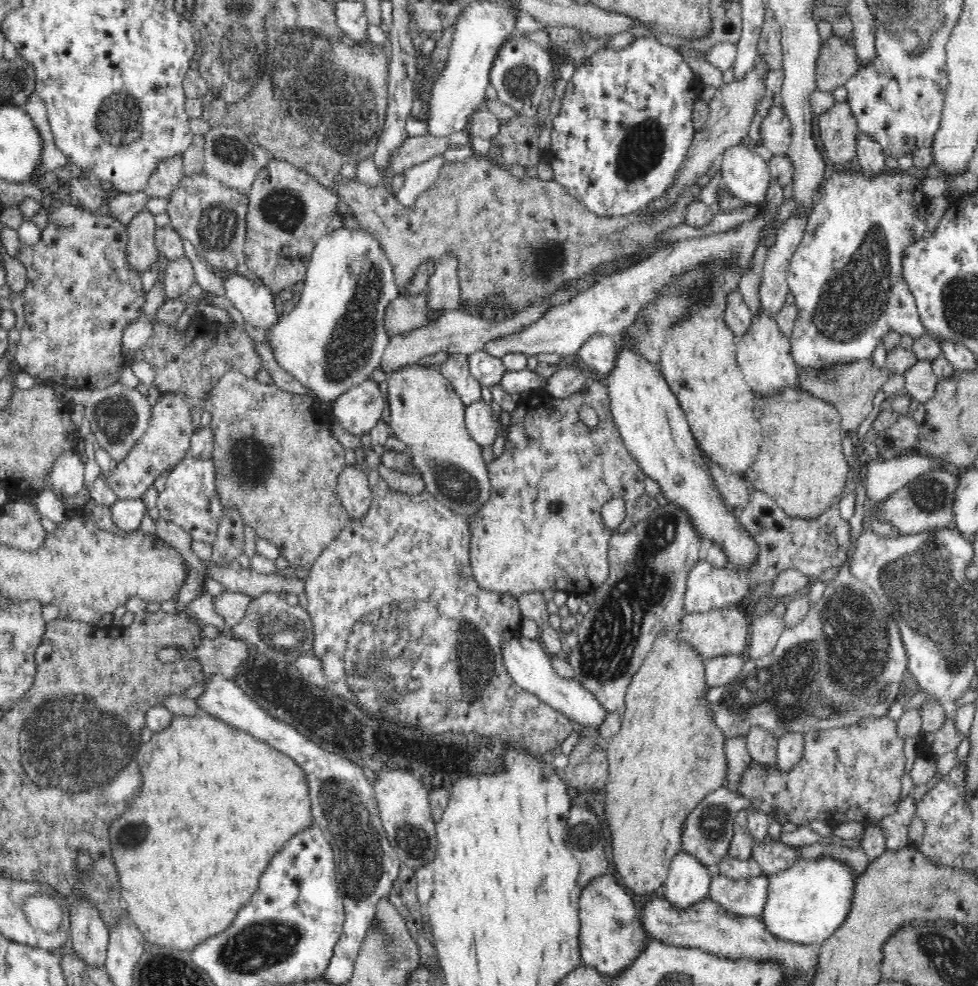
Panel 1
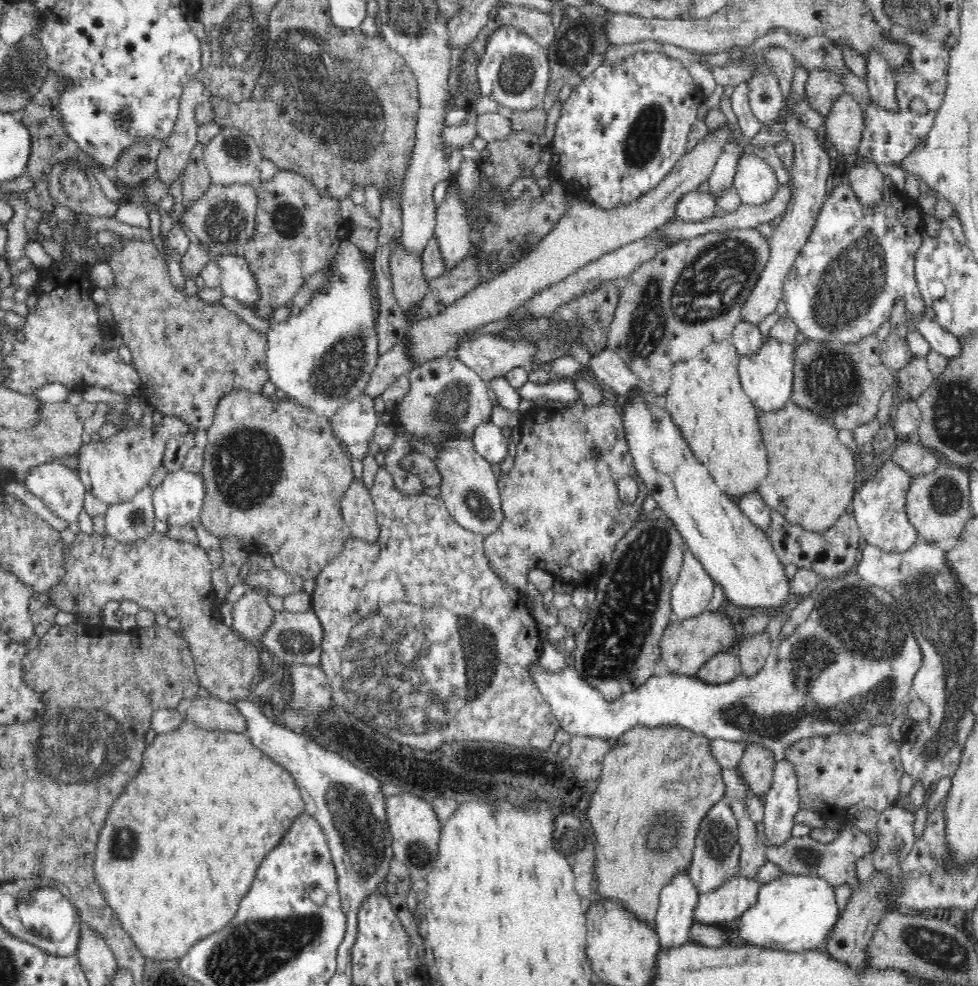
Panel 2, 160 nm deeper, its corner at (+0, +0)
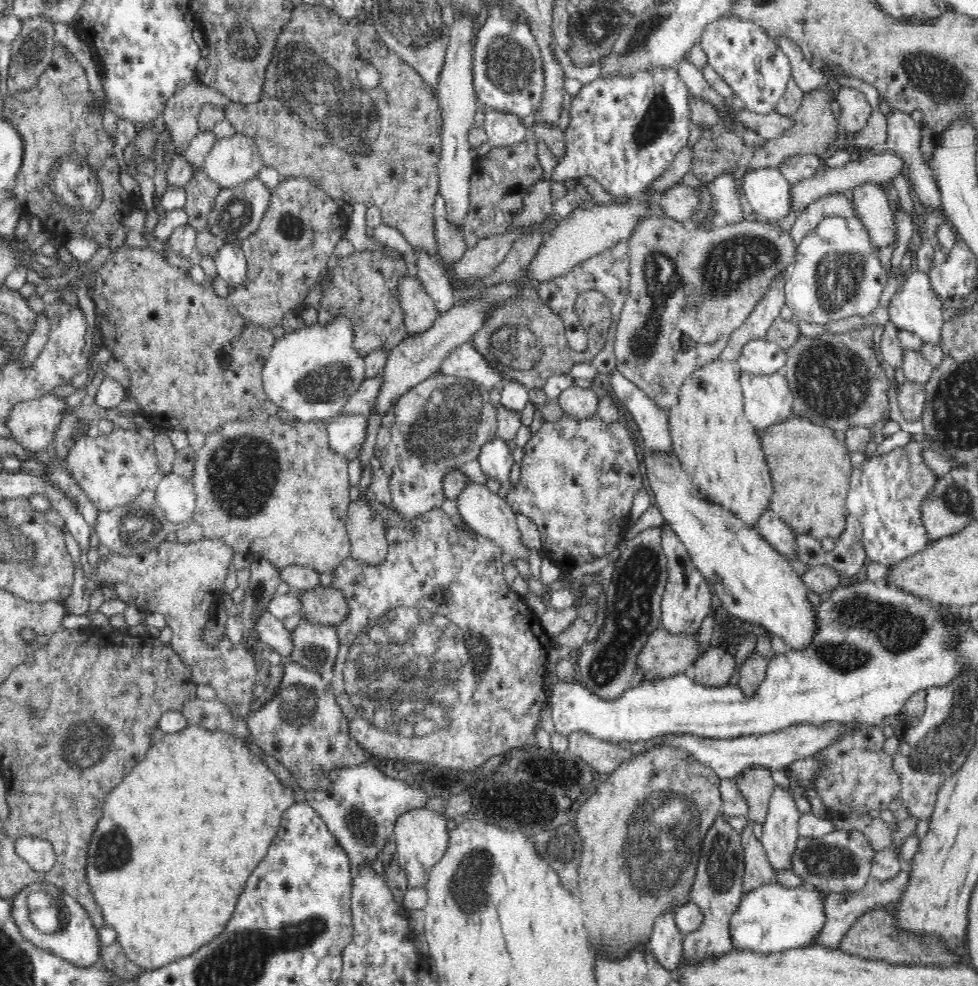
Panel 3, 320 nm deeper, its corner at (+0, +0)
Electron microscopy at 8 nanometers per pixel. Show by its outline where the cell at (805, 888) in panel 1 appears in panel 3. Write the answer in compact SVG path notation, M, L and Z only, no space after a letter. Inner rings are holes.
M773 882L744 893L730 922L735 949L783 954L791 949L814 947L826 922L824 898L825 894L819 889L804 883L788 888Z

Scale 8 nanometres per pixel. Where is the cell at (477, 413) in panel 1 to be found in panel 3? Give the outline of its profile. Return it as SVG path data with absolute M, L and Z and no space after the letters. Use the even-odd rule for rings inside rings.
M497 432L494 438L486 441L481 447L478 462L482 472L488 478L497 480L500 484L506 482L514 464L510 445Z

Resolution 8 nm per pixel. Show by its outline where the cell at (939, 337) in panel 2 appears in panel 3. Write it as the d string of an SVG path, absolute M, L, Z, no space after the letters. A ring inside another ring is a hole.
M914 269L912 274L903 282L890 300L888 306L890 321L900 330L912 332L918 336L924 344L938 347L943 346L942 328L946 320L945 313L941 309L937 296L929 290L929 278L924 272Z

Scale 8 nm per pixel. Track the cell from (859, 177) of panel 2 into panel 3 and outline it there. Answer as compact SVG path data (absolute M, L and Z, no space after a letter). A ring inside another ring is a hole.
M865 182L851 189L855 214L866 225L872 243L880 247L894 244L896 225L884 188L875 182Z

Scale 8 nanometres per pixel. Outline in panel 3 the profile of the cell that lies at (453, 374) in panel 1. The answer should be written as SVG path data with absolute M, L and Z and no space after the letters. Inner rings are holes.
M436 371L430 378L414 383L410 390L397 400L393 413L395 419L392 432L396 440L381 452L379 460L389 477L392 502L400 513L411 517L420 515L432 506L441 506L446 500L442 490L442 476L458 469L459 466L475 461L480 447L494 438L497 432L497 409L489 398L489 392L478 382L468 378L451 376L445 372Z

